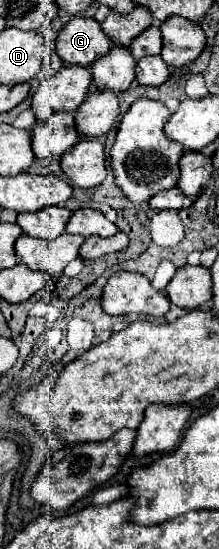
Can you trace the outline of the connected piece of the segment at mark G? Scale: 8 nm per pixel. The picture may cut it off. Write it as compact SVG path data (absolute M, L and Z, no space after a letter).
M74 16L58 34L56 52L64 62L90 66L98 56L108 54L112 42L104 38L100 24L94 18Z

